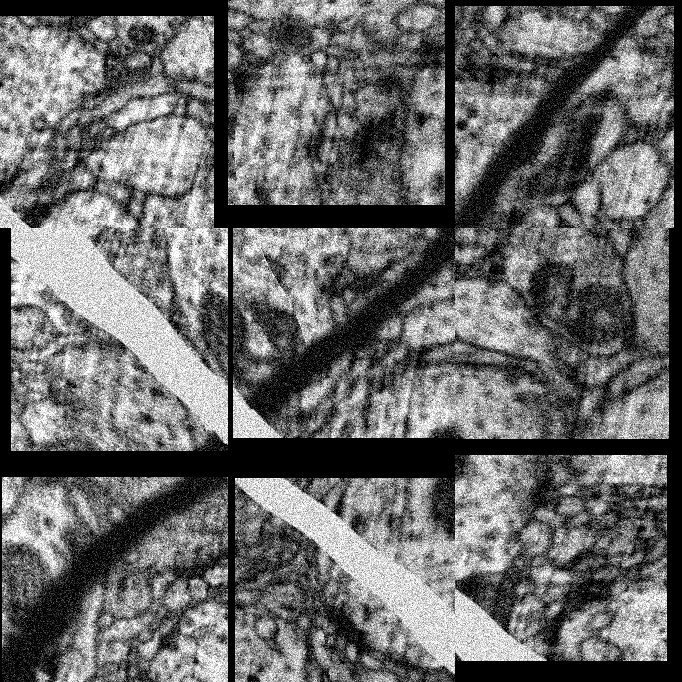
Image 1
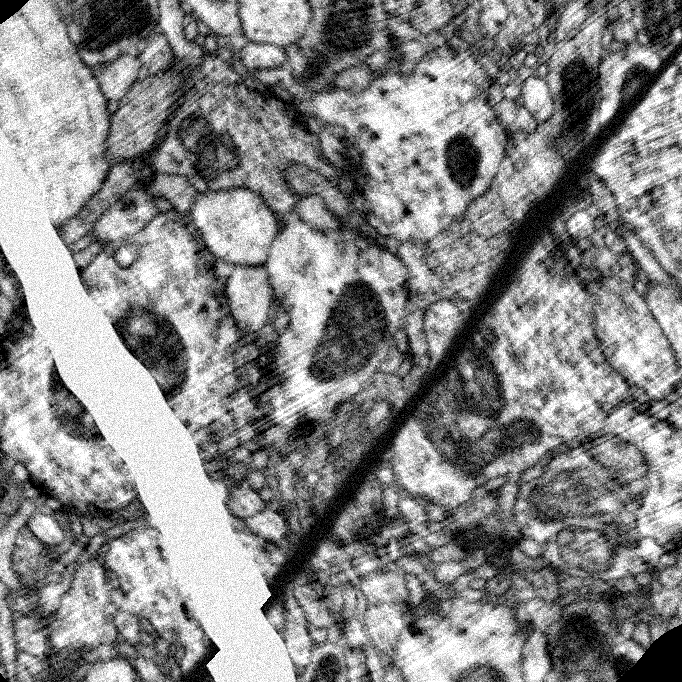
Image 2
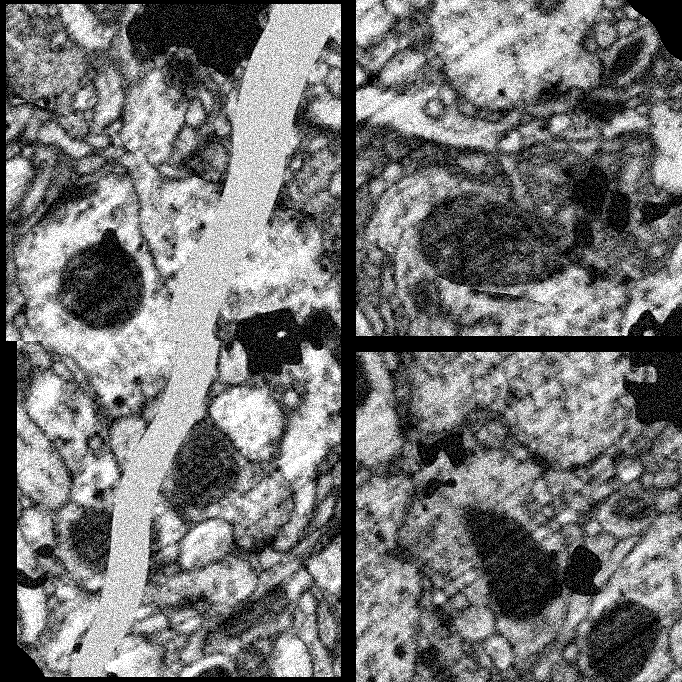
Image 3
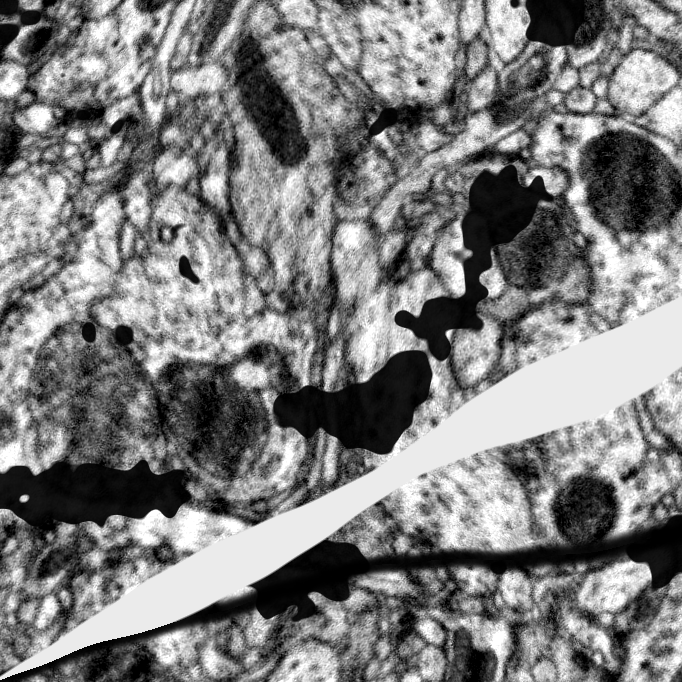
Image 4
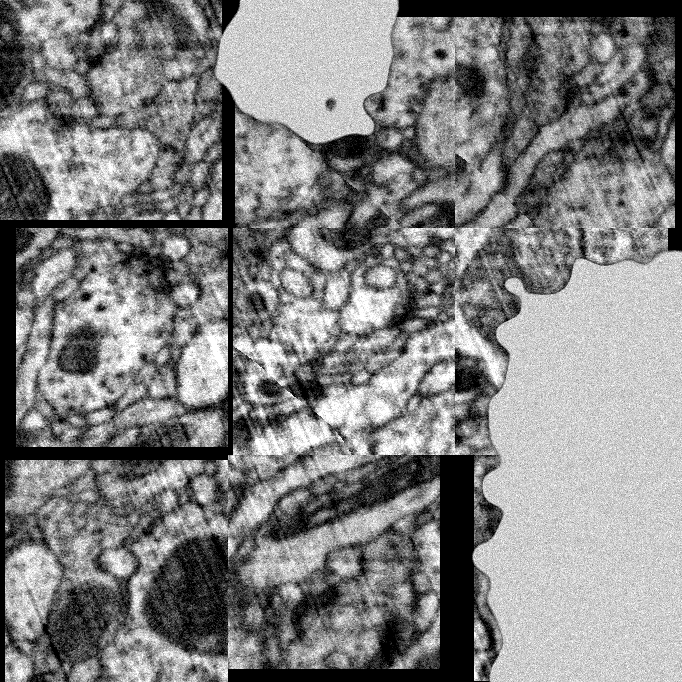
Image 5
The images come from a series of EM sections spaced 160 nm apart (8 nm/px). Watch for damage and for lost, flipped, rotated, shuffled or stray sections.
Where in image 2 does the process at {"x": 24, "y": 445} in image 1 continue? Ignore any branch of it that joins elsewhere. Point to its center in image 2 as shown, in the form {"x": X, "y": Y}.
{"x": 536, "y": 662}

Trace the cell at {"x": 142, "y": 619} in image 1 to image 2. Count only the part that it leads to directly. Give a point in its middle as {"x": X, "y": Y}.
{"x": 296, "y": 641}

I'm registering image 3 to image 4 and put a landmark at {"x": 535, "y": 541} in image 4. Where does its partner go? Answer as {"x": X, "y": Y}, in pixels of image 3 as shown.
{"x": 138, "y": 233}

